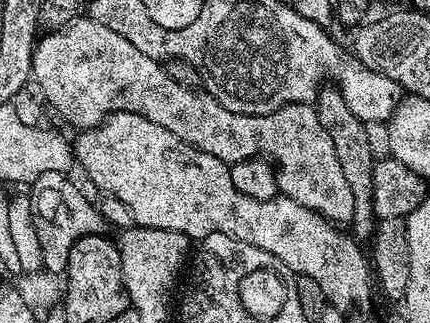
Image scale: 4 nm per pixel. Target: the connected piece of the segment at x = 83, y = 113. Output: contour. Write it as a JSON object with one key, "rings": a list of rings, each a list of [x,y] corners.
{"rings":[[[90,17],[76,19],[68,27],[51,29],[46,34],[36,42],[31,78],[43,94],[42,102],[75,129],[98,127],[108,115],[128,111],[169,129],[169,133],[205,153],[213,153],[222,163],[266,157],[277,168],[275,180],[287,198],[313,209],[333,224],[350,224],[353,189],[345,181],[333,141],[312,104],[286,103],[272,115],[233,113],[206,90],[186,88],[170,80],[160,60],[145,57],[121,33],[105,29]]]}

